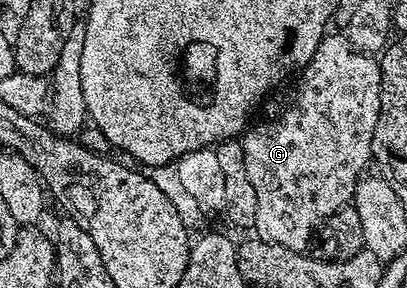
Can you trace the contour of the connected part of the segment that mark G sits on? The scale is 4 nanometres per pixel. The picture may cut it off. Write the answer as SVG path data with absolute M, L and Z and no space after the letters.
M327 34L293 83L295 85L283 96L283 104L272 99L272 112L265 113L259 121L256 119L242 133L241 143L245 174L257 198L254 231L258 239L299 254L310 240L312 243L313 233L324 220L352 203L355 183L364 175L363 167L372 163L371 143L379 113L381 74L374 55L355 51L346 35Z

